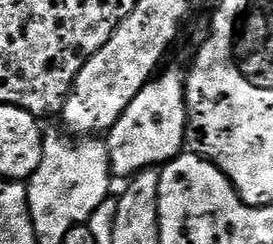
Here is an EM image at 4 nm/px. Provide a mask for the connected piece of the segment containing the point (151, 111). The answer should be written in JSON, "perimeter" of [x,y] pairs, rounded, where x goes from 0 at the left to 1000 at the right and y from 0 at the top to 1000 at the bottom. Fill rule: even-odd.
{"perimeter":[[[593,287],[571,316],[549,324],[546,344],[502,385],[495,414],[480,414],[480,430],[465,430],[451,480],[436,480],[436,496],[421,496],[414,525],[392,541],[403,676],[418,721],[484,725],[505,701],[575,693],[667,631],[678,602],[678,533],[692,525],[692,467],[678,426],[685,307],[674,287],[601,291]]]}

